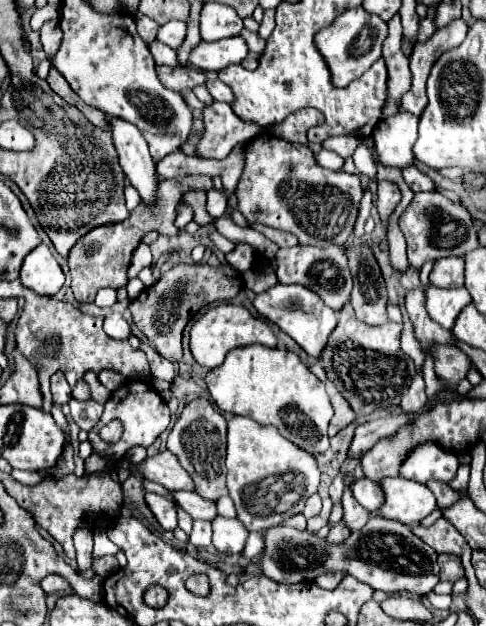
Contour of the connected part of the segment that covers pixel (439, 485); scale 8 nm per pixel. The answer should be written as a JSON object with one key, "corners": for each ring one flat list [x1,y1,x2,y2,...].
{"corners":[[429,482,429,484,427,484,427,488,435,494,439,508,451,506,455,500,459,500,459,498,461,498,461,494,457,494,455,490,451,490,445,482]]}

